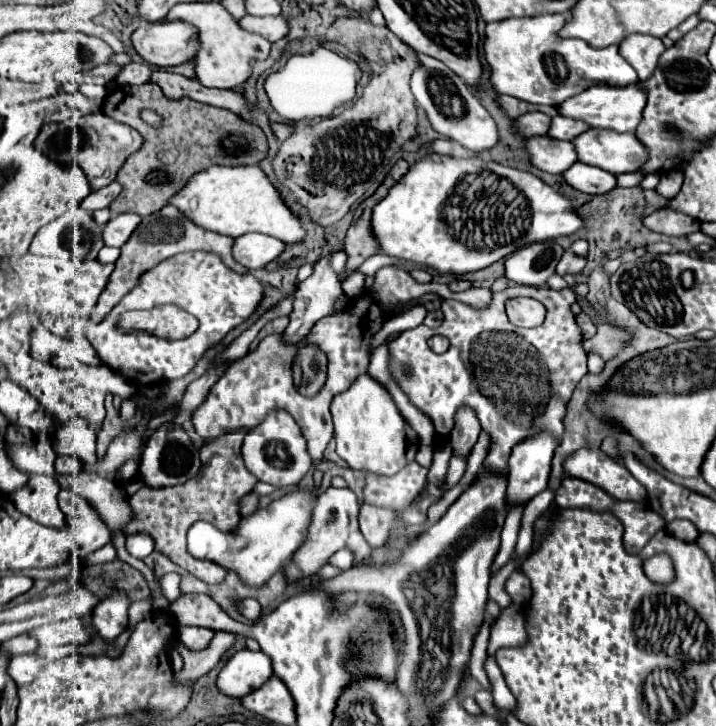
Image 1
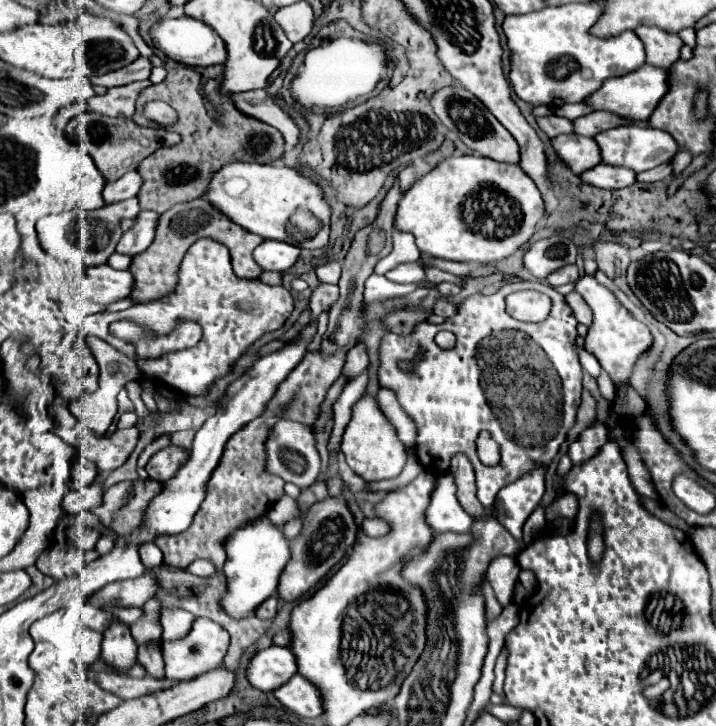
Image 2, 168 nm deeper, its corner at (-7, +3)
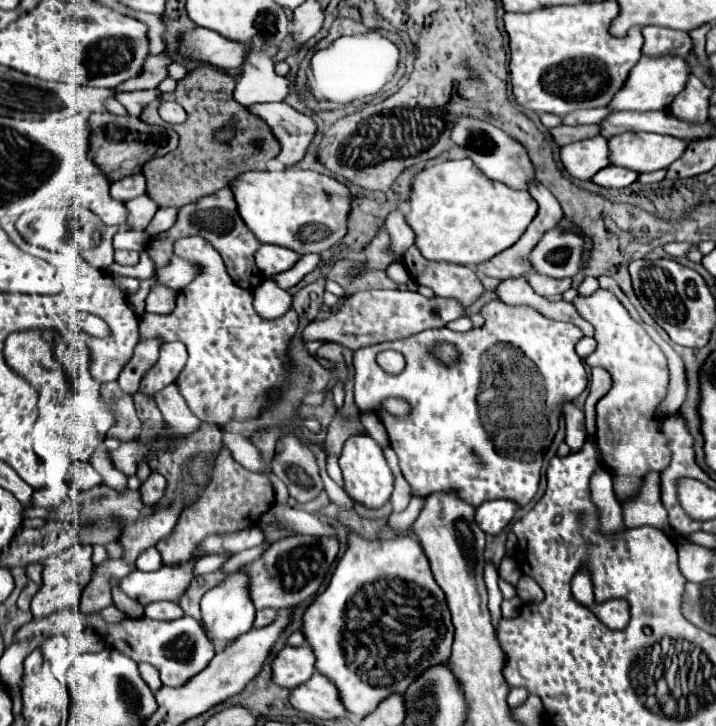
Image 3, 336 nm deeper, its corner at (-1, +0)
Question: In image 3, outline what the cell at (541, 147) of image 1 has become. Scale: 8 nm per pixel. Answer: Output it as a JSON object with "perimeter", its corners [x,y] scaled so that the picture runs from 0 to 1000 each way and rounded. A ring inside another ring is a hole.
{"perimeter":[[[835,186],[810,197],[796,197],[785,202],[782,219],[802,247],[827,247],[827,241],[852,227],[849,191]]]}

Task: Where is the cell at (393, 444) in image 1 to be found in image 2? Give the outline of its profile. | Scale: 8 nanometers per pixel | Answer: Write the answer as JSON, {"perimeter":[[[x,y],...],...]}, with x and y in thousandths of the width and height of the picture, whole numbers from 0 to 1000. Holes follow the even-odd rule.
{"perimeter":[[[514,540],[506,543],[506,548],[492,559],[492,576],[483,587],[475,620],[480,623],[486,642],[500,656],[506,656],[511,664],[553,658],[564,647],[567,634],[570,634],[567,614],[564,614],[564,609],[559,609],[553,590],[545,584],[545,579],[531,565],[525,545],[520,545]]]}

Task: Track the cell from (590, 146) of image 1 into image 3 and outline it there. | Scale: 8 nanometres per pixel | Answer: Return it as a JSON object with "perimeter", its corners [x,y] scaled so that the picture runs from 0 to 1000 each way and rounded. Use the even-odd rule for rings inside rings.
{"perimeter":[[[919,183],[860,186],[852,197],[852,222],[894,238],[930,233],[958,208],[961,197],[947,189]]]}

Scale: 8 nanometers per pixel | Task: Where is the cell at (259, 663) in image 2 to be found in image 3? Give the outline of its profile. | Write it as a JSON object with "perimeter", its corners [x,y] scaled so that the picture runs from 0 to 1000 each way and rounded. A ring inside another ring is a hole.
{"perimeter":[[[430,888],[397,891],[388,899],[388,905],[380,910],[383,941],[391,946],[402,946],[402,949],[422,944],[441,924],[439,910],[441,905]]]}

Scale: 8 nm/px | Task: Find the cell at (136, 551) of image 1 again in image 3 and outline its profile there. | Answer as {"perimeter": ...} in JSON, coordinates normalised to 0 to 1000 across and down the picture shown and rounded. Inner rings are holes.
{"perimeter":[[[207,753],[204,759],[198,759],[190,770],[190,781],[196,787],[218,787],[226,781],[226,770],[223,770],[223,762],[218,753]]]}

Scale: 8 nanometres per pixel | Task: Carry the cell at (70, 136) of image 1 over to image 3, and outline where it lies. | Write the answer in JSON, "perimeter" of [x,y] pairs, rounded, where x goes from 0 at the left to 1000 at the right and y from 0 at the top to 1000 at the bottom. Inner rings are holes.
{"perimeter":[[[131,156],[126,161],[126,216],[148,238],[154,249],[165,249],[182,236],[196,236],[204,222],[221,213],[232,213],[249,202],[243,178],[204,172],[193,161],[165,161],[156,156]]]}

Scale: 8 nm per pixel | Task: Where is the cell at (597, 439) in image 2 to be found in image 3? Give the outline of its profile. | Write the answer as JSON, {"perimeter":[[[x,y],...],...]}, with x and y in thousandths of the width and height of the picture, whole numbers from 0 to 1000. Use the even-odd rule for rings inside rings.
{"perimeter":[[[791,552],[785,558],[785,569],[791,577],[791,610],[799,621],[810,621],[818,607],[818,591],[816,591],[816,569],[799,555]]]}

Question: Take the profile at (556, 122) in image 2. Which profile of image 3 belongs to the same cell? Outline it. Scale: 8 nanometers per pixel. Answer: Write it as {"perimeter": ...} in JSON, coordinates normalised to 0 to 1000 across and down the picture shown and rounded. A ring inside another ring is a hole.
{"perimeter":[[[782,172],[782,175],[774,175],[768,178],[774,194],[788,202],[793,197],[804,197],[804,194],[813,194],[813,191],[824,191],[824,189],[832,189],[838,186],[838,172],[804,172],[804,175],[793,175],[793,172]]]}

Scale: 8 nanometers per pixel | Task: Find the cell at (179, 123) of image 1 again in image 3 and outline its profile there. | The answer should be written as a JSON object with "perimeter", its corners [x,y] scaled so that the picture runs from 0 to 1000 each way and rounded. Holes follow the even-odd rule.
{"perimeter":[[[279,90],[277,95],[265,98],[260,109],[249,112],[243,128],[229,128],[226,136],[218,136],[198,153],[196,164],[212,172],[232,172],[221,158],[223,139],[246,139],[263,156],[263,164],[254,172],[243,172],[243,180],[251,186],[249,205],[243,205],[237,213],[209,219],[209,225],[198,230],[198,241],[207,249],[204,266],[221,280],[221,285],[251,288],[263,280],[271,280],[321,255],[332,241],[344,236],[372,233],[372,225],[391,211],[391,197],[372,167],[327,139],[327,120],[330,106],[296,90]],[[318,172],[327,175],[327,189],[321,194],[304,194],[299,183],[307,175]]]}

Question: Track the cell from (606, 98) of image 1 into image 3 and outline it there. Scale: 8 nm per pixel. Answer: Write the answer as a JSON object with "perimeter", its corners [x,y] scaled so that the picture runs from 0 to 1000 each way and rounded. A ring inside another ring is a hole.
{"perimeter":[[[897,76],[885,98],[880,98],[880,109],[874,112],[874,120],[858,134],[858,142],[852,142],[852,150],[860,153],[916,153],[925,147],[933,147],[939,136],[958,120],[964,103],[964,90],[955,79],[947,76],[922,76],[908,79]]]}

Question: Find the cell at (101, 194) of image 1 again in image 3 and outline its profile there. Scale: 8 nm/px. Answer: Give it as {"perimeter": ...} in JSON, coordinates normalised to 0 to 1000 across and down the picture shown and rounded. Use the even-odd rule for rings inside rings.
{"perimeter":[[[198,238],[165,247],[154,258],[154,269],[170,280],[176,280],[193,269],[201,269],[201,266],[204,266],[204,247]]]}

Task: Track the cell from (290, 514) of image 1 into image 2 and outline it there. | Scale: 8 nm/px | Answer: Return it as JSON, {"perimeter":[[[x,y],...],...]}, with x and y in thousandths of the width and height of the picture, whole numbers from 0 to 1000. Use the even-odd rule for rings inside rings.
{"perimeter":[[[369,705],[363,713],[324,730],[313,744],[313,760],[318,815],[310,824],[310,837],[327,851],[341,851],[352,846],[358,835],[363,835],[363,829],[385,818],[391,791],[405,774],[405,747],[397,738],[397,730],[374,713],[374,705]]]}

